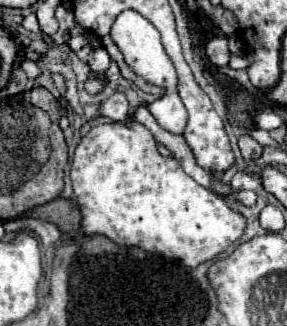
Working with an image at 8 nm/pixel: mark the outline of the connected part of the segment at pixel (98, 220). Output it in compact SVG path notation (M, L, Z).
M131 120L129 126L125 122L93 126L75 150L71 180L75 192L73 200L81 208L81 230L85 234L103 234L121 246L137 246L151 254L179 260L189 268L197 268L199 264L217 258L227 246L243 236L247 226L245 216L227 206L221 194L197 184L183 172L175 158L161 156L153 134L137 120Z

